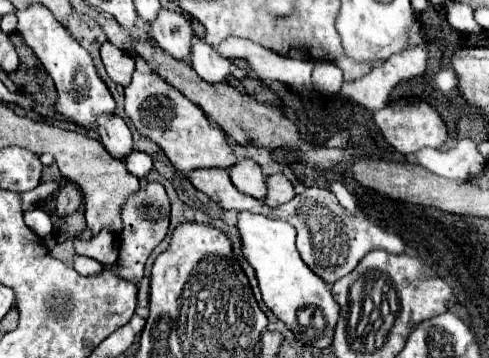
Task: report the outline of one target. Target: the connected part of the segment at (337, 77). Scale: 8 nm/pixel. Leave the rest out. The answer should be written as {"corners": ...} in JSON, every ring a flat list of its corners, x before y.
{"corners":[[324,63,324,67,314,67,312,85,324,95,332,95,342,85,342,71,334,63]]}

